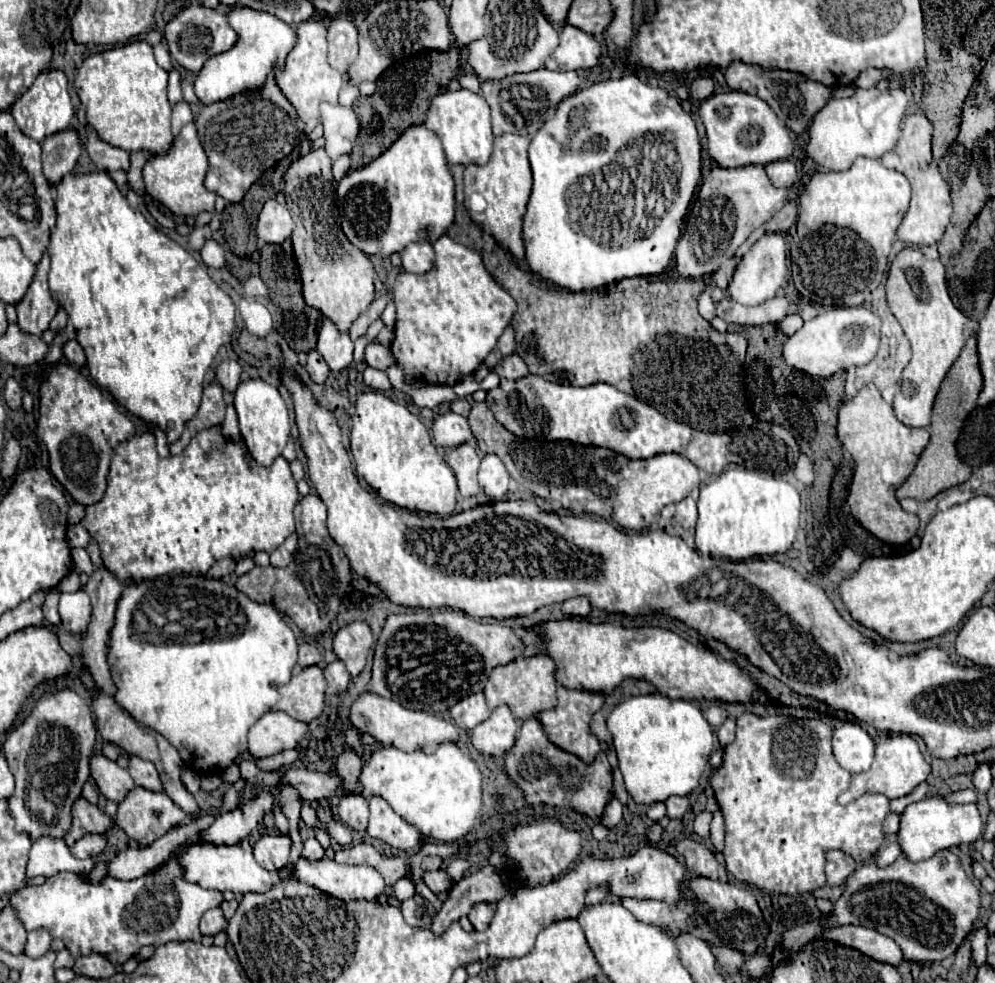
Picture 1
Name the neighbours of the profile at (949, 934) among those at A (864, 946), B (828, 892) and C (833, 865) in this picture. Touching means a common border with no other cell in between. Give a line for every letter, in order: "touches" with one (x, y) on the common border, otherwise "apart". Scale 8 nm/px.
A: touches (868, 928)
B: touches (841, 894)
C: touches (851, 874)

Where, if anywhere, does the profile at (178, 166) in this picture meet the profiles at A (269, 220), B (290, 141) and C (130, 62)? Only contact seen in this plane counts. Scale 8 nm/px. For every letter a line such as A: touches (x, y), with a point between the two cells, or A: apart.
A: apart
B: touches (207, 160)
C: touches (168, 149)

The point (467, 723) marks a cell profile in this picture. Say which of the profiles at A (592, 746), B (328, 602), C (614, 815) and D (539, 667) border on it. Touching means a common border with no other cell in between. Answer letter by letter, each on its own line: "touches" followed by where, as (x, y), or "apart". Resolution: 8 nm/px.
A: apart
B: apart
C: apart
D: touches (485, 701)

